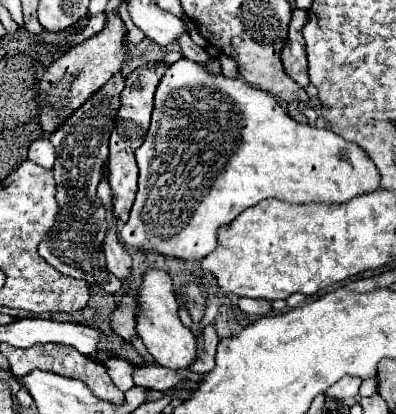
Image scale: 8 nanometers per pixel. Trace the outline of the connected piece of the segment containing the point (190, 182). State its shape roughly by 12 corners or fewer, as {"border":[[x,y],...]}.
{"border":[[180,59],[126,247],[178,259],[260,199],[380,189],[354,141]]}

